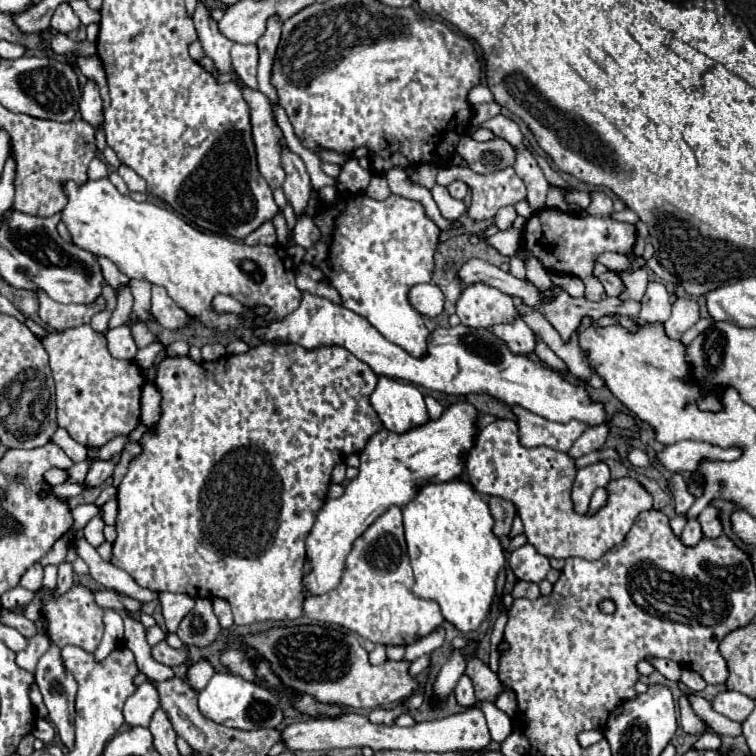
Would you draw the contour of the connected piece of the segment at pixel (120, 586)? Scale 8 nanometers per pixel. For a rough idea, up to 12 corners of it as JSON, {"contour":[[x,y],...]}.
{"contour":[[77,540],[77,554],[91,576],[109,590],[139,602],[157,598],[125,570],[105,562],[87,540]]}

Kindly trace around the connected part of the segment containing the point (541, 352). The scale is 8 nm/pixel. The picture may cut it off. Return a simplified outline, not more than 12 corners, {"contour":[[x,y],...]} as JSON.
{"contour":[[535,334],[535,354],[549,368],[569,374],[567,364]]}

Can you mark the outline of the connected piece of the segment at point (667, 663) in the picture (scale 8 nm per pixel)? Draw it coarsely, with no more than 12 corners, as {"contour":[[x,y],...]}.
{"contour":[[647,658],[669,680],[679,680],[681,666],[667,658]]}

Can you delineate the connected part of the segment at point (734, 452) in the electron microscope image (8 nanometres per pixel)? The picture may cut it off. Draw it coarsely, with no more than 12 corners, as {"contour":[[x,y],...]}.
{"contour":[[681,440],[657,452],[661,468],[693,472],[701,462],[733,462],[741,446]]}

